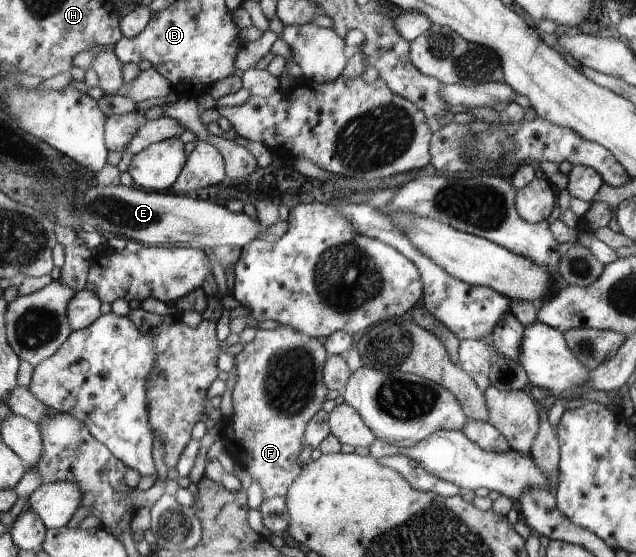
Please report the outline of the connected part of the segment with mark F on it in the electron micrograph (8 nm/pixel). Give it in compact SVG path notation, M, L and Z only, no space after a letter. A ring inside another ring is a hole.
M280 324L274 331L270 331L270 329L258 329L256 337L242 349L242 353L238 353L238 355L235 356L236 387L235 389L232 389L234 415L232 415L231 420L222 421L214 436L220 438L228 452L235 458L236 463L250 473L252 482L258 481L258 483L260 483L260 487L262 487L262 491L264 491L263 501L277 496L285 497L286 493L288 493L288 487L292 485L294 479L296 479L296 477L300 475L300 471L302 471L303 466L300 465L300 454L303 453L302 443L305 443L306 427L308 426L310 419L312 419L318 411L323 409L322 403L327 401L326 393L328 393L328 389L326 389L325 381L322 381L322 371L320 371L320 369L322 369L322 365L325 365L328 362L329 357L330 354L326 351L324 341L314 338L313 336L305 335L302 331L296 331L296 329L292 329L292 327L286 327L286 325Z

